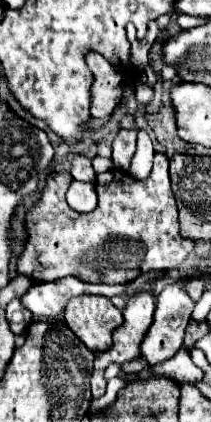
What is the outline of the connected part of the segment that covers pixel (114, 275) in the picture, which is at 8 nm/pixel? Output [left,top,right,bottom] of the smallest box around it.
[17,153,195,295]

